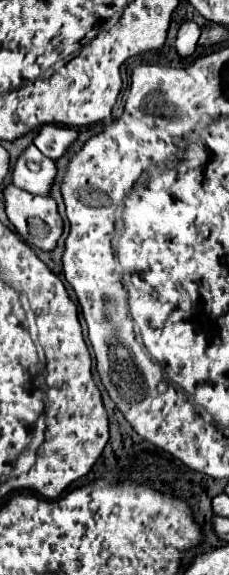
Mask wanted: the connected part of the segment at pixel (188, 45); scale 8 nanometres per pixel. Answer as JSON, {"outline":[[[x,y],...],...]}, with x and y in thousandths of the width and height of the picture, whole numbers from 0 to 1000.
{"outline":[[[808,37],[773,57],[764,85],[790,99],[825,99],[852,89],[852,75],[869,68],[869,47],[843,37]]]}

